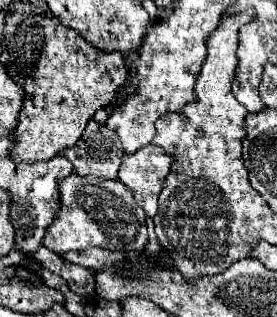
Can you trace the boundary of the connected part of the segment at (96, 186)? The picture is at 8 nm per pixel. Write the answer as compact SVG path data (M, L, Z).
M71 174L61 184L61 212L47 228L43 246L55 254L65 254L69 250L87 250L93 246L103 246L121 252L141 252L147 246L145 212L135 202L131 190L119 180L105 180L93 176Z

